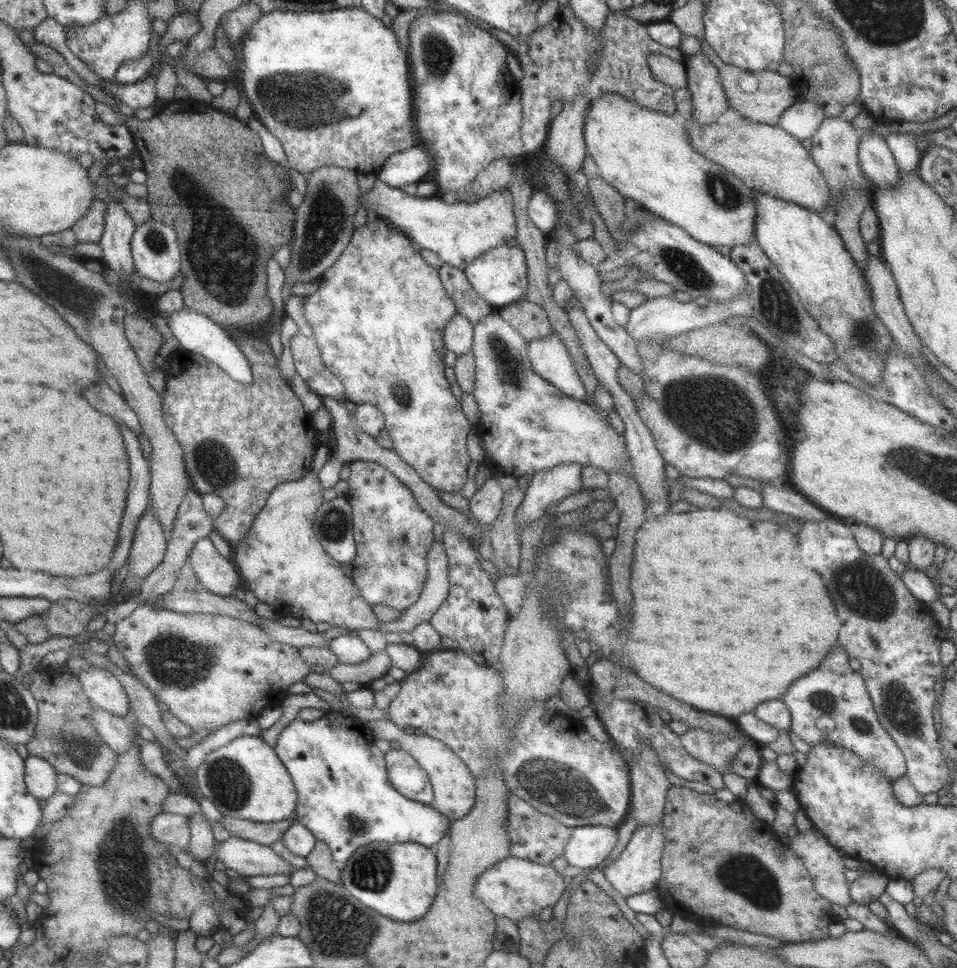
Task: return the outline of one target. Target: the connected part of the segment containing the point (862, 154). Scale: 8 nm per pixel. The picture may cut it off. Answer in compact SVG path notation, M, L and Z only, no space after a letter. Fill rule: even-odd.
M863 131L857 144L857 160L861 172L873 186L891 186L899 180L901 171L897 168L884 138Z

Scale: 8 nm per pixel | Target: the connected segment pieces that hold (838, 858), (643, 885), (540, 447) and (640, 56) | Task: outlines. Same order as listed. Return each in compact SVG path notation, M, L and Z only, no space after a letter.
M814 828L798 832L796 835L789 837L789 847L795 856L803 861L808 874L810 875L813 887L817 894L820 894L825 900L830 903L838 904L839 906L847 906L851 903L849 896L850 883L843 877L842 872L847 870L843 864L843 852L835 846L831 846L825 837L817 832Z
M662 822L653 826L637 826L619 857L603 870L603 875L613 890L627 898L633 894L656 889L661 873L660 860L664 842Z
M496 312L489 316L485 314L481 321L473 325L470 351L474 360L473 391L470 394L479 409L479 420L475 426L478 428L485 454L491 458L493 469L498 473L517 479L559 464L577 463L581 466L597 466L606 474L621 471L625 477L639 484L627 456L624 437L583 400L569 399L555 386L551 386L551 383L545 382L539 374L535 374L529 364L527 342Z
M565 4L565 8L557 9L557 14L549 24L531 33L525 42L518 41L518 44L513 54L524 72L523 78L518 81L522 106L519 140L523 144L524 155L535 154L546 141L552 119L551 103L571 101L575 94L581 93L590 101L597 100L603 94L619 94L627 100L633 100L641 108L649 108L665 116L678 115L673 102L675 90L651 75L646 58L653 53L679 63L684 62L685 58L679 48L672 49L656 43L648 35L646 23L629 18L623 8L610 10L601 30L593 34L581 24L579 18L575 18L573 10Z

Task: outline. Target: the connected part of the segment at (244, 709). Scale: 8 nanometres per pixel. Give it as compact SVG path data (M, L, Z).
M142 603L114 626L113 644L121 652L131 673L156 697L161 710L168 710L189 726L190 735L199 728L213 732L235 720L256 717L271 706L279 706L288 694L287 688L301 683L310 672L310 665L303 662L298 648L275 641L257 625L227 615L189 613L186 617L178 617Z

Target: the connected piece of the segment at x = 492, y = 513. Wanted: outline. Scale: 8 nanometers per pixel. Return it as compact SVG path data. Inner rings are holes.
M494 473L468 499L473 518L477 518L480 524L492 523L501 510L503 495L504 492L497 484L497 476Z

